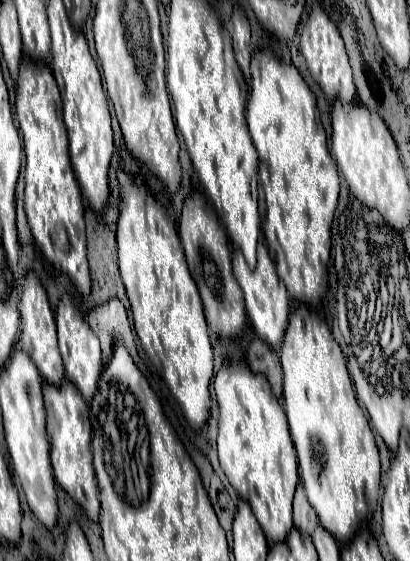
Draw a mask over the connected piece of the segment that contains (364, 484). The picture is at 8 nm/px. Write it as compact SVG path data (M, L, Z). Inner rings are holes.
M299 307L289 317L281 355L283 409L311 507L339 507L343 503L347 511L359 511L359 521L365 521L377 503L379 451L365 413L357 405L341 347L321 317L307 307Z

